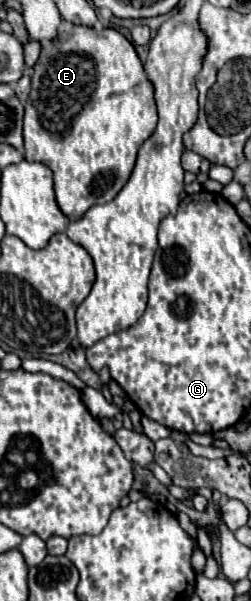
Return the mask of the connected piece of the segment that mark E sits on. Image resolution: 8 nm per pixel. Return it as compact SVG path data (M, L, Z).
M66 26L58 34L56 40L42 44L42 52L40 52L40 58L38 58L38 62L34 66L34 74L32 74L32 92L30 92L30 98L26 102L24 148L26 148L26 160L42 162L42 164L46 164L54 172L56 202L58 202L60 210L64 212L64 216L68 220L80 220L90 206L94 206L94 204L106 204L106 202L110 202L122 190L122 186L128 182L128 178L132 174L132 168L136 164L138 148L154 132L156 120L158 120L158 116L156 116L156 106L154 106L154 88L152 88L150 80L146 78L146 72L142 68L142 62L140 62L140 58L136 54L134 46L120 32L116 32L112 28L98 30L98 28L86 28L86 26Z

